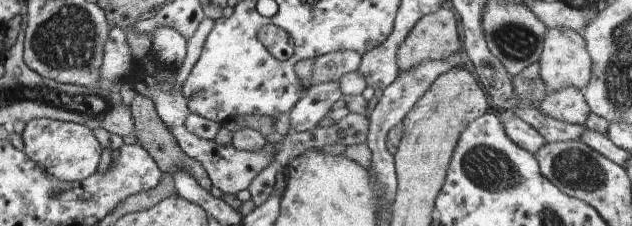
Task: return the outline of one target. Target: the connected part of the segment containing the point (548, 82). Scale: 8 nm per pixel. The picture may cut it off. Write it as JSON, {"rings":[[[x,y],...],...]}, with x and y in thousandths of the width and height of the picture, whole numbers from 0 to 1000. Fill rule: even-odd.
{"rings":[[[867,106],[853,283],[854,345],[862,367],[866,412],[881,407],[897,385],[922,407],[937,345],[937,257],[924,168],[913,137],[875,128]]]}

